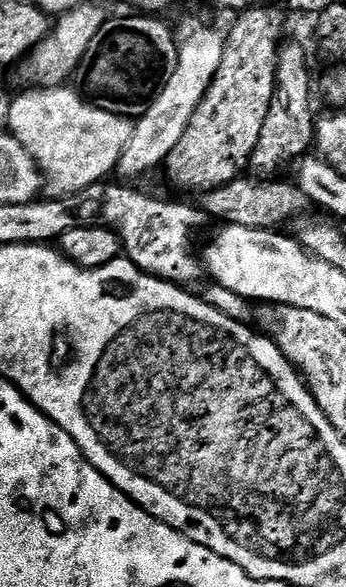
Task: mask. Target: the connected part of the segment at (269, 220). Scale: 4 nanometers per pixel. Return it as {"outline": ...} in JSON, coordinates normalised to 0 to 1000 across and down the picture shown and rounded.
{"outline":[[[699,298],[688,302],[682,308],[668,308],[653,315],[633,317],[630,322],[607,322],[601,329],[590,330],[590,334],[578,337],[575,349],[578,354],[590,356],[595,365],[601,365],[607,371],[613,371],[613,375],[618,370],[618,373],[627,376],[653,376],[653,380],[662,383],[685,383],[682,388],[697,394],[708,388],[786,390],[792,394],[801,394],[809,392],[815,387],[824,387],[812,383],[829,382],[832,376],[844,373],[844,370],[861,368],[858,371],[867,371],[873,366],[882,366],[882,365],[867,366],[867,363],[882,363],[890,358],[896,359],[899,356],[899,348],[893,344],[887,332],[876,330],[876,327],[870,327],[870,324],[861,320],[861,317],[853,312],[844,312],[838,307],[835,310],[812,308],[812,307],[815,305],[723,305],[717,300]]]}

